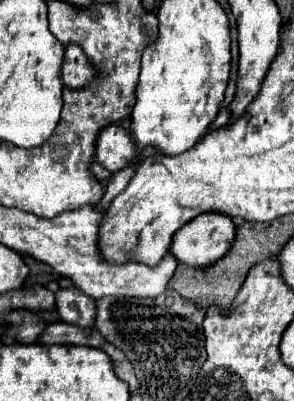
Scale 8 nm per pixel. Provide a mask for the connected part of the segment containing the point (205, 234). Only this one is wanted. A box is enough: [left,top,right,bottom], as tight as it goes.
[171,214,235,268]

